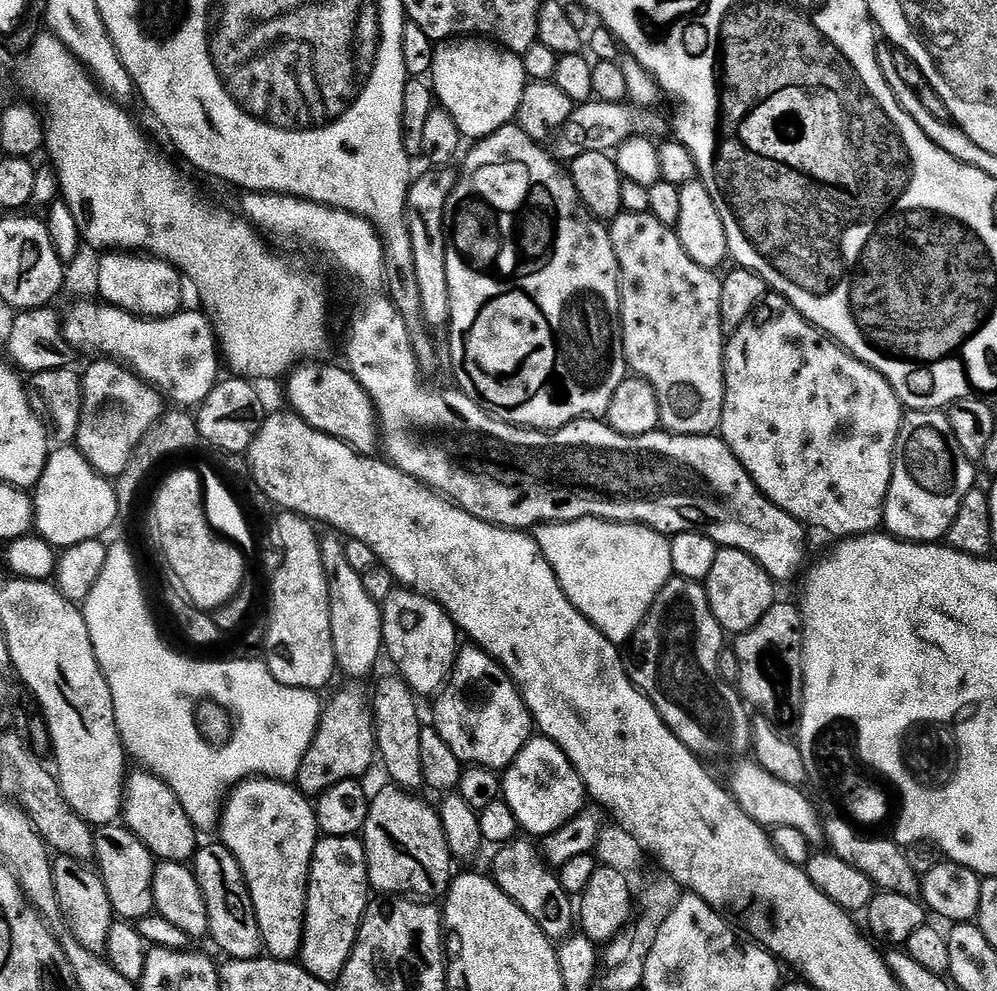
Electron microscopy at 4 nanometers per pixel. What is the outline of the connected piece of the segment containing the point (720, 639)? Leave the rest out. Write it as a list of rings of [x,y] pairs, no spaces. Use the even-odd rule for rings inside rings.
[[[673,575],[654,598],[624,656],[632,684],[659,710],[668,729],[697,754],[747,749],[752,738],[749,709],[718,670],[720,654],[726,648],[724,639],[726,633],[710,610],[707,587]]]

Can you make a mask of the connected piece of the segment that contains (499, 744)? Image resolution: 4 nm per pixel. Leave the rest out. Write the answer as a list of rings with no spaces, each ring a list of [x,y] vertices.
[[[475,646],[461,647],[456,657],[456,665],[452,667],[452,675],[448,683],[435,697],[436,720],[434,727],[438,734],[446,741],[446,746],[458,754],[460,763],[465,766],[479,766],[493,770],[506,770],[518,758],[518,754],[534,736],[534,721],[532,713],[524,705],[524,698],[520,695],[513,680],[508,676],[508,671],[497,662],[493,656],[483,652]]]

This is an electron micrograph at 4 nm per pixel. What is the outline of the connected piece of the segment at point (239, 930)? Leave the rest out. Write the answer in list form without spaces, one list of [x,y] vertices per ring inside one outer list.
[[[223,842],[215,843],[201,843],[190,861],[206,906],[208,936],[225,952],[225,957],[234,960],[255,960],[261,955],[262,941],[248,884],[244,881],[240,863],[234,858],[231,850]]]

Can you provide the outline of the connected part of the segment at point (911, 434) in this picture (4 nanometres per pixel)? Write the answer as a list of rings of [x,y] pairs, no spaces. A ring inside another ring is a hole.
[[[912,410],[905,415],[903,422],[900,424],[900,433],[896,439],[896,452],[892,456],[892,481],[888,487],[888,498],[884,502],[884,518],[883,527],[887,529],[891,535],[909,542],[940,542],[947,537],[950,526],[954,522],[954,518],[958,514],[958,506],[962,506],[962,498],[966,498],[966,494],[977,483],[976,472],[978,476],[978,468],[973,461],[966,458],[966,454],[962,454],[962,446],[958,446],[958,438],[954,438],[954,430],[950,430],[950,422],[947,415],[940,410]]]

